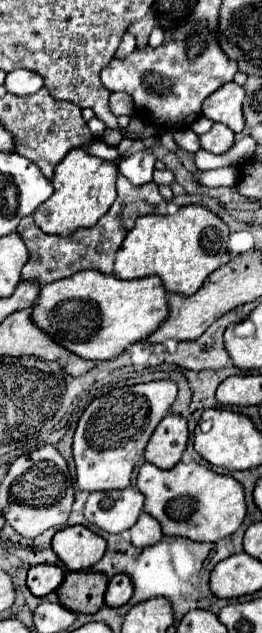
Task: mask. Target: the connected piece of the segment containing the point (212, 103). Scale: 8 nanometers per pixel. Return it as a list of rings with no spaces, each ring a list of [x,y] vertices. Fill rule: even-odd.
[[[233,81],[223,85],[215,95],[205,99],[203,103],[203,115],[209,117],[211,121],[225,123],[231,131],[241,133],[245,129],[245,119],[243,119],[243,99],[245,91],[241,85],[235,85]]]

